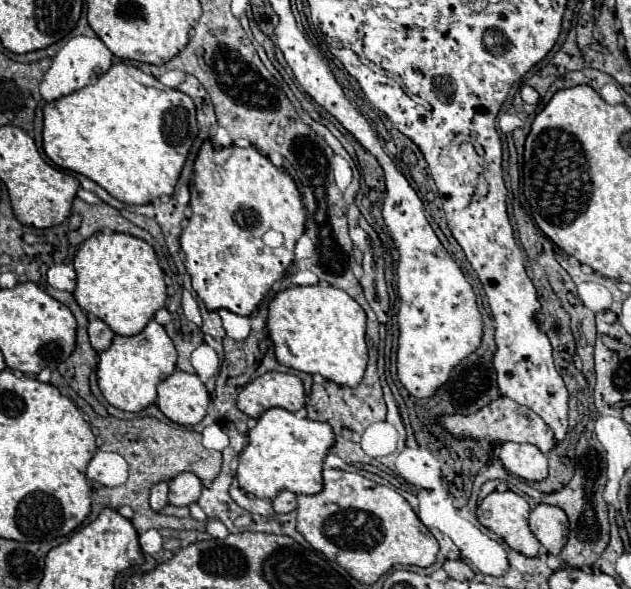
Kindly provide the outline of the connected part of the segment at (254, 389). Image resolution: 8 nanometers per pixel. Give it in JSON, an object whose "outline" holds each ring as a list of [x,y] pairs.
{"outline":[[[270,371],[254,379],[240,391],[236,399],[238,409],[252,419],[258,419],[264,411],[272,407],[298,411],[304,407],[304,401],[306,393],[302,381],[292,373],[278,371]]]}

